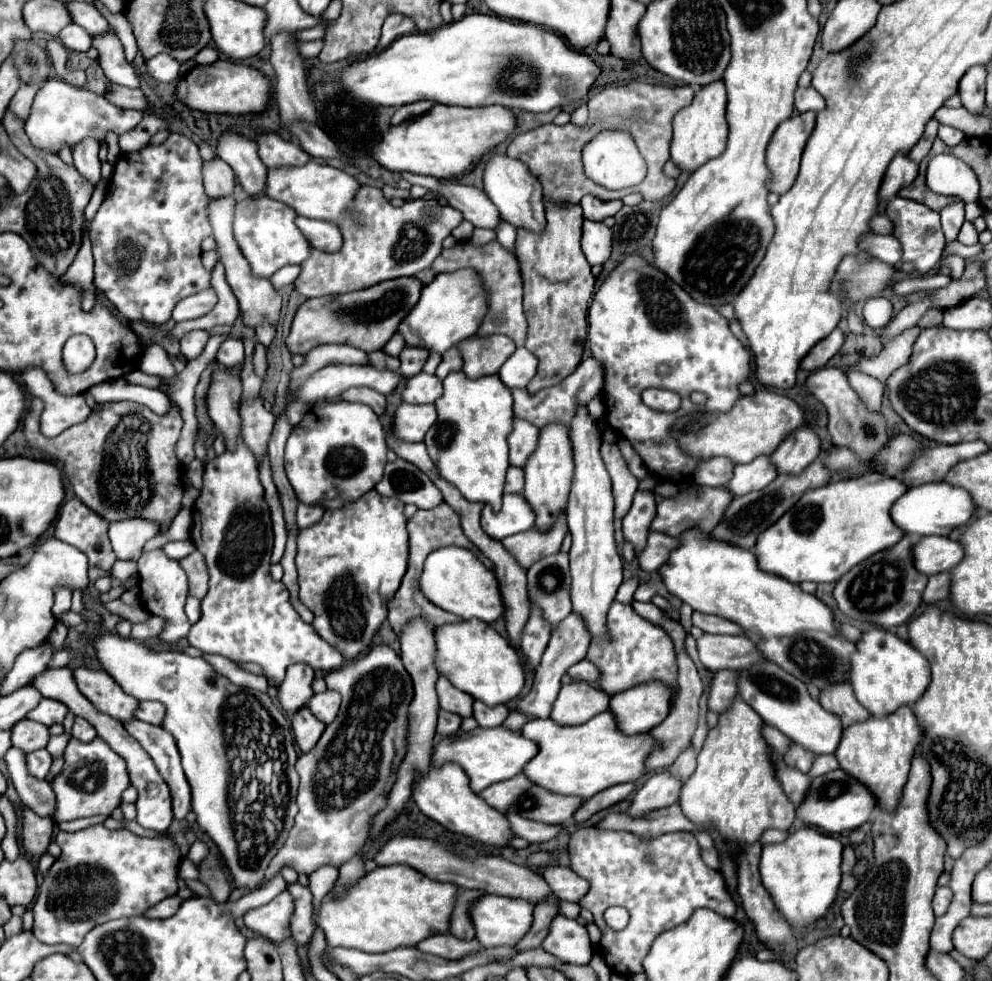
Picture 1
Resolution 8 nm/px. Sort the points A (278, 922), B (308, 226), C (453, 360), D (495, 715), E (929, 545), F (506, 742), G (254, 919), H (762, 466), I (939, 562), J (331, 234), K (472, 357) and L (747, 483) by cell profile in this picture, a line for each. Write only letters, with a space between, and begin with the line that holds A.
A G
B J
C
D
E I
F
H L
K

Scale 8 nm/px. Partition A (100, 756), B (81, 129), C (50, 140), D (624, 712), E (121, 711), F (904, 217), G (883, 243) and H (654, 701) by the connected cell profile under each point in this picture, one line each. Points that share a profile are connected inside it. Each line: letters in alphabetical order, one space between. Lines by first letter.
A
B C
D H
E
F
G

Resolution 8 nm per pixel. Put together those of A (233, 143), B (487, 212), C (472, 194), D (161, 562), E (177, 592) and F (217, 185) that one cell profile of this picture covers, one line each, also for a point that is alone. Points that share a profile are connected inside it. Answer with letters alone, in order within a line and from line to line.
A
B C
D E
F

